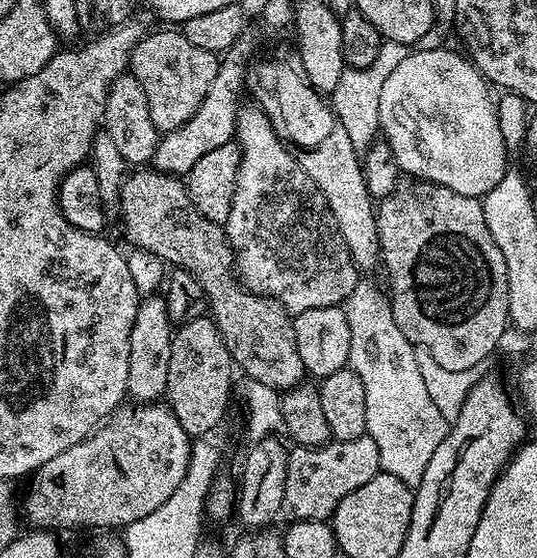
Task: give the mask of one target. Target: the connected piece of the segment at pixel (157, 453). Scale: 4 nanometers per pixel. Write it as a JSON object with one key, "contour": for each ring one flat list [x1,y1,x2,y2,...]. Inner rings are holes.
{"contour":[[123,403,80,443,76,443,76,447,68,447,68,451,60,451,60,455,56,455,56,459,48,459,48,463,44,463,44,467,37,469,29,482,30,490,26,493,26,505,24,501,24,517,31,521,34,527,56,527,54,525,67,525,70,529,102,529,98,531,118,531,123,527,127,527,132,523,136,523,138,519,150,515,156,508,163,506,171,497,180,481,184,479,186,470,188,469,190,448,192,438,184,431,184,427,180,427,180,419,176,419,176,415,171,411,169,404,166,403]]}

